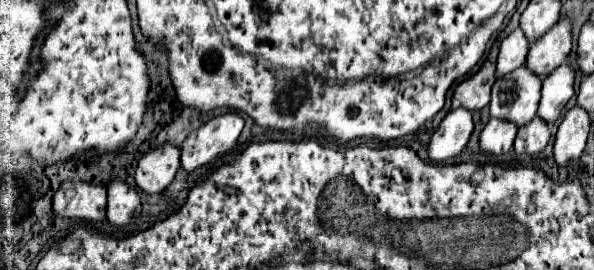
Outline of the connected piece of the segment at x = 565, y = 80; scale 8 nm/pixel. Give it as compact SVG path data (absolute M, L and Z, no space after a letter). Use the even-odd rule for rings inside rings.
M560 64L544 78L538 116L546 120L550 126L558 120L570 96L574 96L574 78L576 78L576 72L568 64Z

